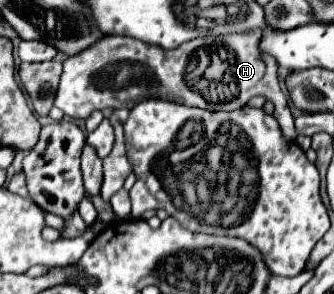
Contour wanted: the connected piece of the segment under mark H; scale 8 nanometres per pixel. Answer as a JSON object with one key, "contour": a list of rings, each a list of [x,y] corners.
{"contour":[[[261,29],[243,31],[243,33],[227,33],[227,35],[205,35],[193,41],[181,43],[175,49],[157,49],[157,45],[141,45],[141,41],[129,41],[129,37],[101,37],[89,49],[83,49],[77,55],[71,55],[63,61],[63,75],[59,83],[59,91],[55,97],[55,107],[59,107],[69,119],[87,119],[93,111],[105,109],[133,109],[137,103],[147,99],[165,99],[189,107],[201,107],[209,111],[235,111],[255,95],[263,95],[275,103],[275,117],[281,125],[285,137],[295,139],[293,115],[287,105],[287,97],[281,93],[277,79],[277,61],[273,55],[259,49]]]}

